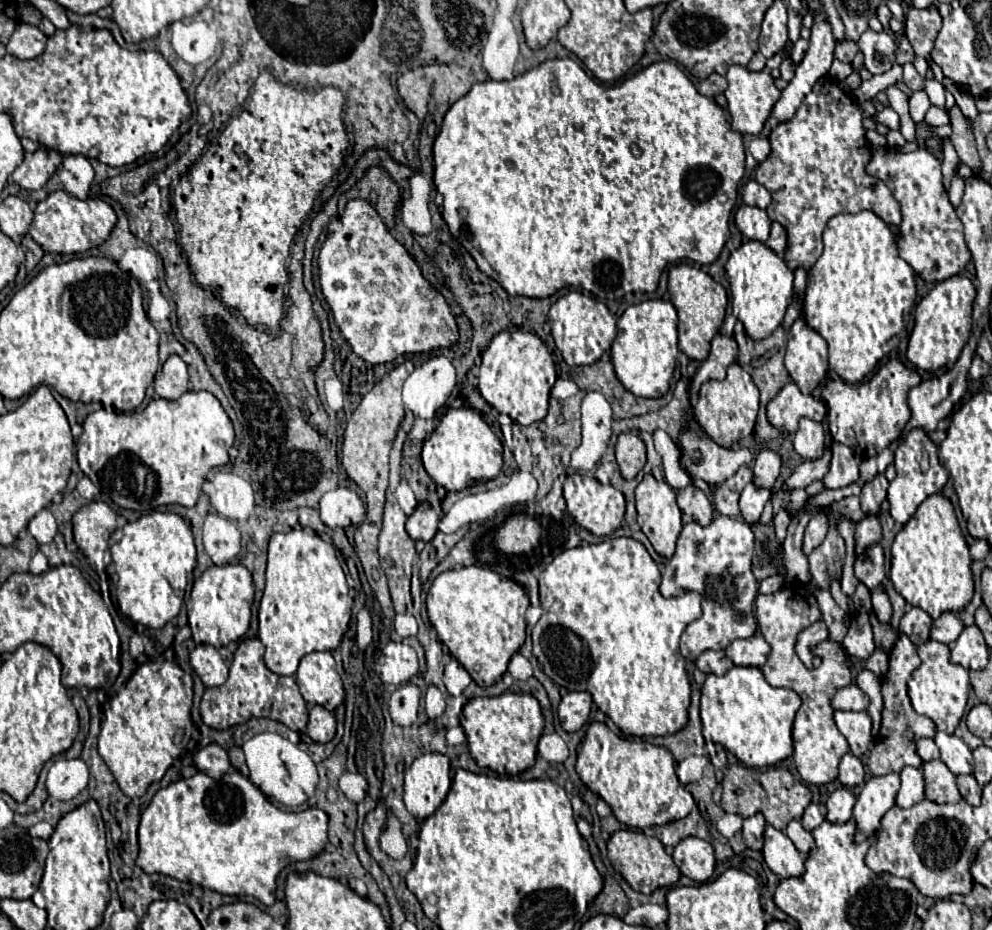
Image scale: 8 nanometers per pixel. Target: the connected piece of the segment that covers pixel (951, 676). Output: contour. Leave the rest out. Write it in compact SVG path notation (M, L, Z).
M927 641L919 645L919 657L921 657L921 665L913 671L907 683L907 693L913 703L913 709L919 715L927 715L939 731L953 733L967 707L969 673L961 665L951 665L949 647L937 641Z

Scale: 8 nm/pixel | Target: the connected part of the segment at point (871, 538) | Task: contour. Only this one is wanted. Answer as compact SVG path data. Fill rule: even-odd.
M867 513L855 531L855 551L863 553L863 549L875 541L881 541L881 523L875 513Z

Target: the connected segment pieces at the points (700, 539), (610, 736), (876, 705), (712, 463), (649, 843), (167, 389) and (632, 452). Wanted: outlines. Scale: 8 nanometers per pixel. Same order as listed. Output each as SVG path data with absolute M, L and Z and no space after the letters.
M717 515L711 525L703 527L695 521L683 525L677 539L677 549L671 561L665 565L661 595L675 597L685 591L695 591L701 595L703 615L685 627L681 635L681 655L695 661L703 651L725 649L733 639L751 637L757 629L755 621L755 595L757 579L751 571L755 537L745 521Z
M591 723L575 765L581 781L597 793L627 827L647 829L683 819L695 807L691 793L675 775L675 759L665 747L615 735L605 723Z
M861 669L858 673L856 679L856 684L859 686L859 689L869 697L869 717L873 721L873 735L877 735L879 731L879 725L881 725L881 709L883 709L883 699L881 699L881 687L879 687L879 677L869 671L869 669Z
M701 429L681 433L681 461L693 479L701 479L709 485L723 483L731 477L739 465L749 465L754 456L749 449L731 451L711 441Z
M619 829L607 841L607 851L609 851L607 855L609 855L613 867L639 893L649 895L659 887L673 887L681 877L681 871L677 869L673 859L665 853L665 849L657 837L647 837L643 833L629 831L629 829Z
M171 355L163 367L161 373L155 379L155 391L163 399L177 399L185 391L189 391L189 373L187 365L179 355Z
M631 431L621 433L615 447L617 465L625 479L635 479L635 475L645 465L645 443Z

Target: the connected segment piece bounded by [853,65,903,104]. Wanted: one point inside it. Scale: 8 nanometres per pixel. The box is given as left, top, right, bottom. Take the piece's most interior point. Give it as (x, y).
(868, 89)

